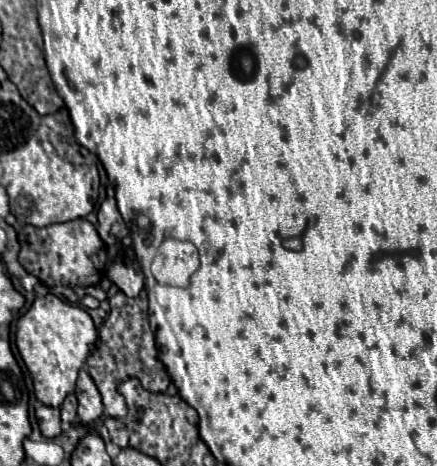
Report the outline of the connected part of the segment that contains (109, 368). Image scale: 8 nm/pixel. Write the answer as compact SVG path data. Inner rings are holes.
M117 293L109 299L111 303L111 311L107 315L107 319L103 321L101 329L99 329L99 341L101 345L95 349L95 353L87 359L87 371L91 375L91 379L95 381L101 397L103 397L103 405L105 405L105 415L115 417L115 419L125 419L127 415L127 405L123 401L123 397L119 395L117 387L125 381L125 379L139 379L141 385L147 391L165 391L167 385L171 383L165 365L159 361L159 351L155 345L155 337L153 331L149 329L149 321L147 321L147 303L145 303L145 293L139 299L129 299L123 293Z

